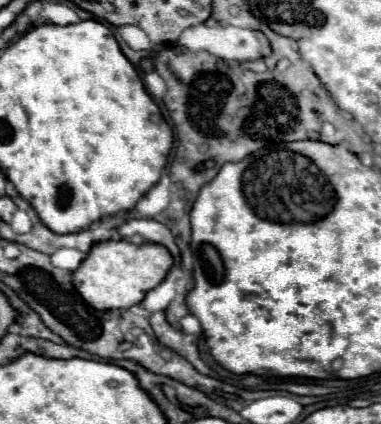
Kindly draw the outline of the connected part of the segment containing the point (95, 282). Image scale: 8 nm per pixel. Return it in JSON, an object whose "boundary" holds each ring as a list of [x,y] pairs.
{"boundary":[[[108,239],[92,245],[86,259],[72,273],[72,283],[82,295],[82,299],[98,311],[128,309],[132,305],[138,305],[144,299],[144,295],[164,279],[170,267],[172,267],[172,255],[162,245],[154,243],[136,245],[124,239],[118,241]]]}

